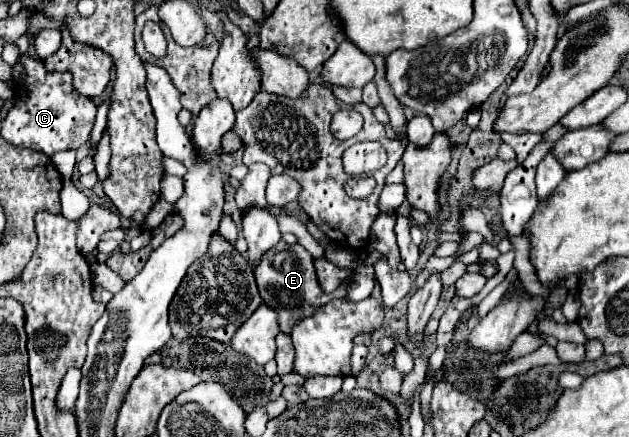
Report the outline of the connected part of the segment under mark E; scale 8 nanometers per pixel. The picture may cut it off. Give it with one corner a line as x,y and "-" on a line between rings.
285,240
277,242
265,258
255,266
255,280
261,292
261,298
267,306
273,306
279,316
279,326
283,334
291,334
291,328
317,312
321,306
331,302
331,294
325,294
315,278
315,268
313,268
313,256
301,246
301,244
287,244

